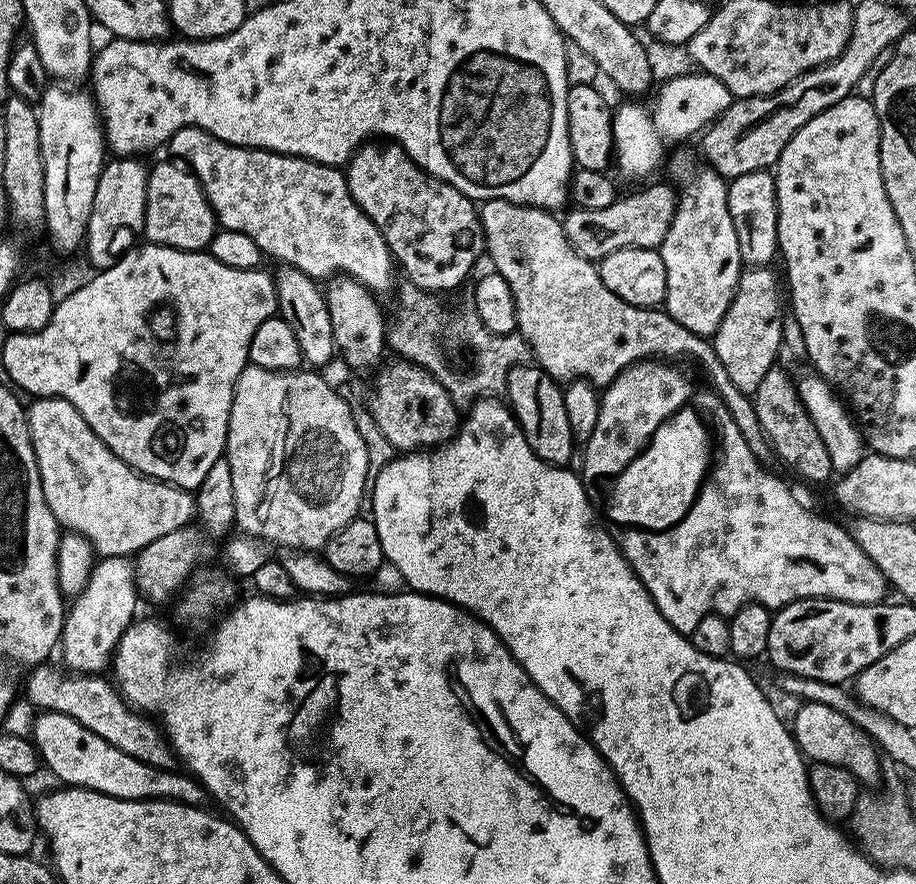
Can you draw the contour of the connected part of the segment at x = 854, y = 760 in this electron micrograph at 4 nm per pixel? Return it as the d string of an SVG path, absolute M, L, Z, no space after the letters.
M807 702L799 706L801 708L797 710L796 717L790 720L790 731L805 757L818 764L842 766L861 785L872 786L880 776L880 760L876 757L878 748L871 737L846 718L845 714L829 706Z

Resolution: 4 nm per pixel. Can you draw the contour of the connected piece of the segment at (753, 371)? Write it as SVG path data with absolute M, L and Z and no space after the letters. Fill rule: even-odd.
M748 266L741 271L730 310L726 310L716 335L711 337L718 362L722 362L726 374L730 374L730 382L734 382L738 390L749 394L758 390L758 384L766 372L777 363L776 355L785 343L783 320L786 300L782 295L781 277L780 280L776 277L774 269L772 266Z

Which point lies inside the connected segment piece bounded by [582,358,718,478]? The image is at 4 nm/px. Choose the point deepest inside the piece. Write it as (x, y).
(646, 394)

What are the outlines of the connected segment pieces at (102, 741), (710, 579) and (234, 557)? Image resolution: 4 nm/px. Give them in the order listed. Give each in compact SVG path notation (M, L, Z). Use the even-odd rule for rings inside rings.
M41 711L33 722L30 739L40 751L43 767L49 768L61 785L88 788L123 800L176 800L195 808L209 803L208 792L195 776L138 762L138 758L122 754L118 746L110 746L106 738L98 738L98 734L86 730L66 714Z
M724 418L724 421L720 424L720 448L724 451L720 456L720 461L717 464L715 461L711 465L706 479L700 485L700 491L695 493L690 507L675 523L663 530L645 530L624 526L614 536L616 545L619 546L626 562L632 567L634 574L638 574L642 586L646 586L650 598L654 598L654 606L658 606L662 618L666 618L666 622L670 622L670 626L674 626L674 630L691 634L694 626L698 626L698 622L702 622L702 618L707 616L731 618L739 608L747 604L761 604L762 607L769 610L779 610L786 607L787 604L793 604L796 600L819 598L822 600L841 600L851 604L879 604L885 599L884 591L889 591L890 588L888 581L884 579L882 570L878 570L878 566L874 566L874 562L870 562L870 558L866 558L866 554L862 554L862 546L858 546L858 542L854 542L854 538L848 533L847 527L843 523L841 525L835 524L834 521L827 520L826 517L819 516L816 512L811 512L774 473L768 472L772 470L769 470L754 458L750 446L746 446L746 438L731 418Z
M232 534L225 540L228 541L224 544L225 565L223 564L223 567L233 577L241 578L240 576L244 576L244 578L251 578L254 570L258 570L258 566L266 566L266 562L270 562L274 558L279 564L286 566L286 574L290 574L290 578L297 590L309 597L335 598L353 591L353 577L334 570L334 566L330 566L323 555L314 552L302 552L299 548L281 548L274 556L273 545L267 544L265 540L256 540L252 536L243 534Z

